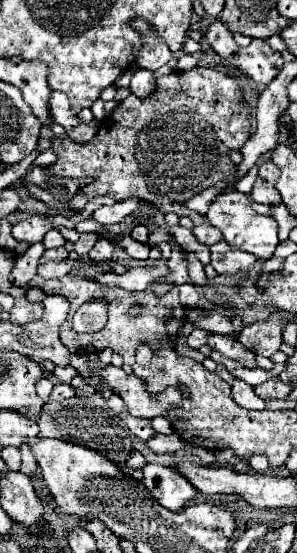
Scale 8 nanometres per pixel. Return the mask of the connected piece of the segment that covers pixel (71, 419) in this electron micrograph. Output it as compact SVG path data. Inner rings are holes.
M75 396L65 402L47 402L37 422L41 428L39 438L57 438L63 442L91 448L95 452L101 452L105 458L109 458L117 466L123 466L133 452L129 428L121 422L121 418L113 410L101 408L99 404L83 396Z

